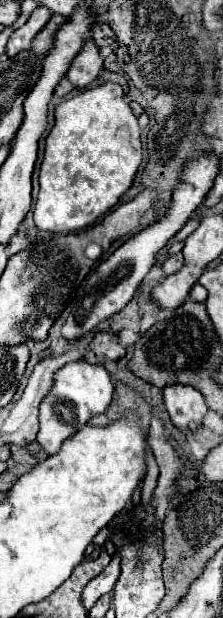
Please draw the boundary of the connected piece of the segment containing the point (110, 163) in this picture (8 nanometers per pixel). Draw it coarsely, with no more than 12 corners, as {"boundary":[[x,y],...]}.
{"boundary":[[120,84],[60,102],[36,226],[90,228],[132,186]]}

